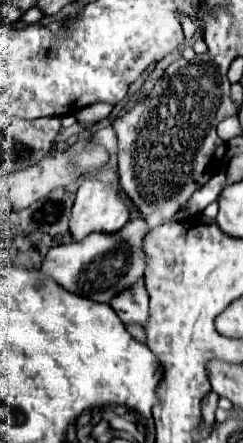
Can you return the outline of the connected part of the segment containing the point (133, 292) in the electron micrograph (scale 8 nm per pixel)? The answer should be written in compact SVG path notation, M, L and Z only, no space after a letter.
M138 279L132 287L124 289L116 297L112 297L110 307L116 311L116 315L124 323L136 321L136 323L144 325L148 321L148 293L144 287L144 279Z

